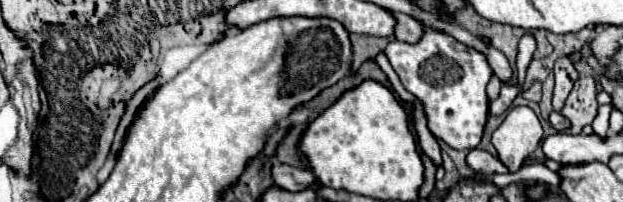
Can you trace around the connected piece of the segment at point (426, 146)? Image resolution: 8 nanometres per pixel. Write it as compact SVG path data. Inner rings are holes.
M384 52L378 54L376 62L382 69L382 72L388 76L388 80L390 80L390 84L392 84L392 90L398 94L398 98L400 98L400 100L408 106L408 110L410 110L412 126L414 126L414 132L416 132L416 136L418 136L418 146L420 146L422 154L426 154L426 156L432 160L432 164L434 164L436 168L440 168L440 166L442 166L442 150L440 150L440 144L436 142L436 138L432 136L432 132L430 132L428 126L426 126L426 118L424 118L424 112L422 112L422 104L420 104L410 92L406 92L406 88L402 86L398 74L396 74L394 68L388 64L388 58L386 58Z

